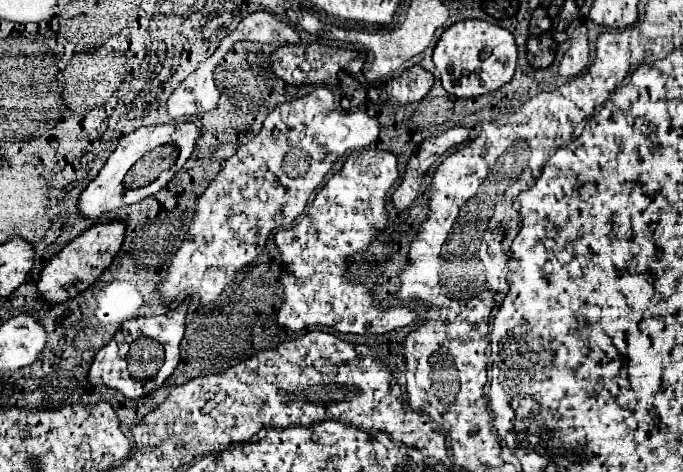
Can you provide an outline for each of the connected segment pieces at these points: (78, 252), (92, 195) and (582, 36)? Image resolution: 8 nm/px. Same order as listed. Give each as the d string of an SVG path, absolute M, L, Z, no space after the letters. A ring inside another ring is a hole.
M103 223L95 225L89 231L81 233L81 237L73 239L61 253L57 253L41 271L37 281L37 291L41 295L43 303L65 303L73 297L77 297L81 291L85 291L109 263L113 261L113 255L119 251L125 235L123 223Z
M175 123L175 125L153 125L153 127L141 127L125 137L119 139L119 145L117 149L111 153L111 157L107 159L107 163L103 165L103 169L99 171L99 175L81 191L79 199L77 199L77 211L81 213L81 217L85 219L99 219L103 213L109 213L113 209L119 209L123 205L131 205L131 203L137 203L137 201L143 201L145 197L157 193L159 189L163 189L167 185L167 181L184 166L187 159L193 153L196 141L199 138L199 131L201 131L201 123ZM159 145L175 145L178 149L178 158L173 163L173 167L169 167L167 171L163 171L155 181L151 181L149 185L145 187L139 187L139 189L127 189L123 185L123 177L127 175L127 171L149 151L153 151L155 147Z
M579 25L573 31L571 45L559 63L561 77L575 77L579 75L589 63L589 43L587 43L587 27Z

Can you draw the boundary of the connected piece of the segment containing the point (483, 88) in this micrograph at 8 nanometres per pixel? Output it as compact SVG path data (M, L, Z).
M479 19L457 21L447 27L433 51L443 89L455 97L477 97L491 93L511 81L517 65L517 45L509 31Z

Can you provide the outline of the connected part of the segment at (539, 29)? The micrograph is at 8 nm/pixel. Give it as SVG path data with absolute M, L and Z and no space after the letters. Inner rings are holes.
M543 7L535 9L535 11L533 11L531 25L529 25L529 31L531 31L531 35L541 35L541 33L545 33L549 27L551 27L551 19L549 19L547 11L545 11Z

